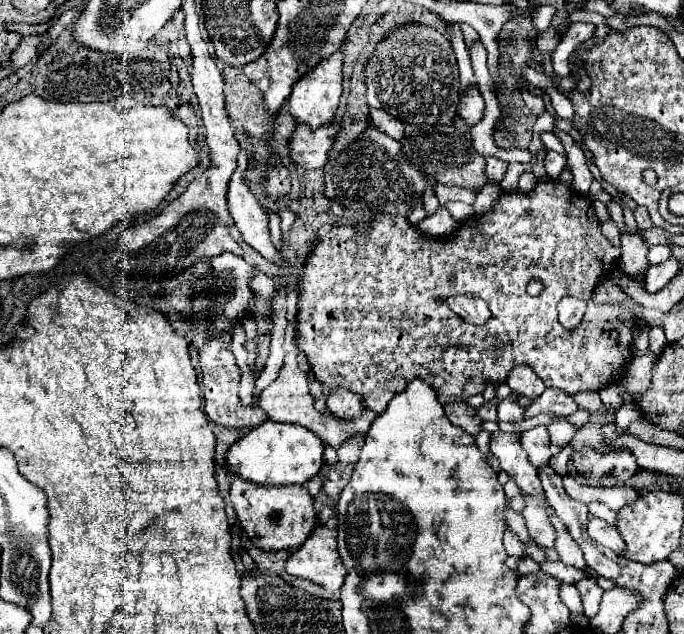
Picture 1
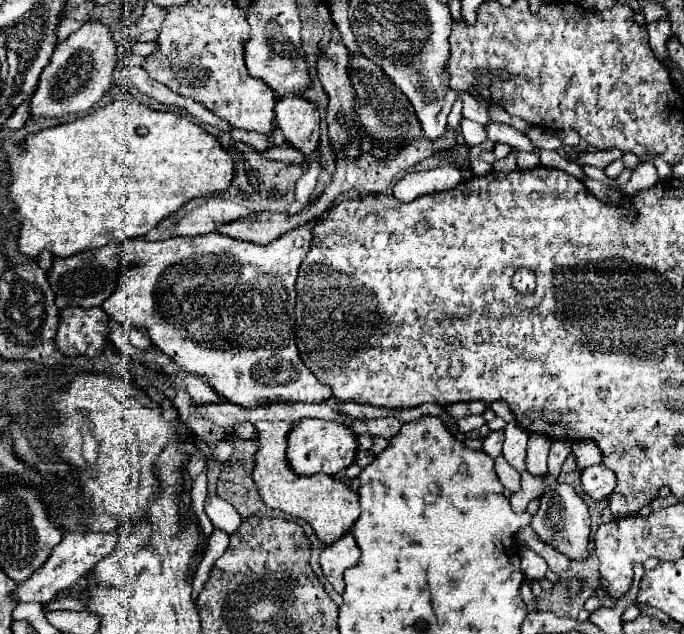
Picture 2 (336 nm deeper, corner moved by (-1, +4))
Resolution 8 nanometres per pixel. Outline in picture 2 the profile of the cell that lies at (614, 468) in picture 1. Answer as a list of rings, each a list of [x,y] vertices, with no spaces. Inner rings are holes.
[[[601,464],[589,466],[581,472],[581,488],[593,500],[609,498],[611,490],[615,488],[615,480],[615,474]]]

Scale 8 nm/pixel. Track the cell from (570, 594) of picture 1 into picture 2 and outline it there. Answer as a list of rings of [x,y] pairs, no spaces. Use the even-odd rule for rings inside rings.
[[[521,550],[521,570],[525,576],[543,578],[547,572],[547,562],[533,550]]]

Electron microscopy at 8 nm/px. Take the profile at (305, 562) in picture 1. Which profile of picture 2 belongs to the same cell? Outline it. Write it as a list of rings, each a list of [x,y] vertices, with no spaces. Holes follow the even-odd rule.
[[[345,534],[339,538],[333,546],[327,546],[319,558],[321,568],[325,578],[331,582],[335,592],[343,594],[345,582],[343,582],[343,572],[359,562],[361,550],[353,538],[353,534]]]

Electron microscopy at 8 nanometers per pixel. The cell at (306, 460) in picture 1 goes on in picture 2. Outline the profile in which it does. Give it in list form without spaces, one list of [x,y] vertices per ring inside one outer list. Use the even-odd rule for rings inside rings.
[[[301,420],[293,426],[289,438],[287,438],[287,460],[295,474],[311,476],[317,472],[335,476],[337,472],[349,468],[355,462],[355,456],[359,452],[357,434],[341,422],[331,420]]]

